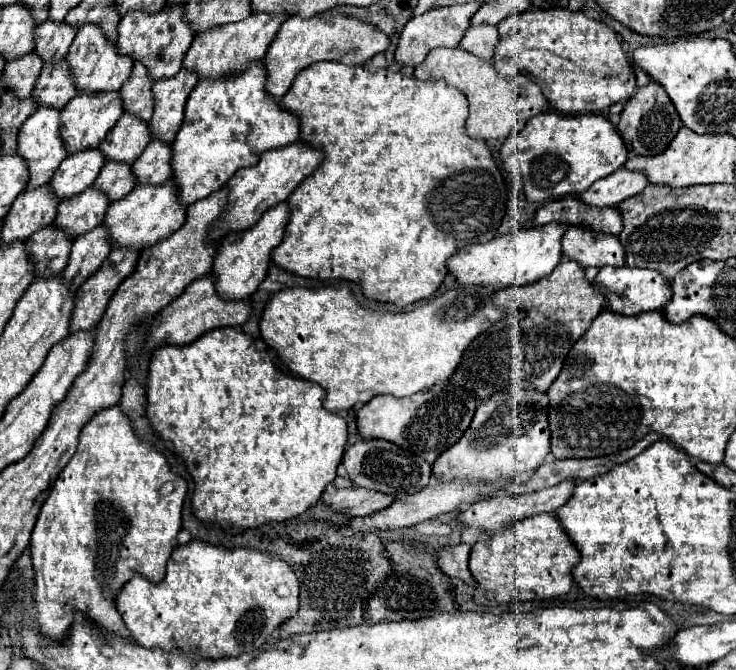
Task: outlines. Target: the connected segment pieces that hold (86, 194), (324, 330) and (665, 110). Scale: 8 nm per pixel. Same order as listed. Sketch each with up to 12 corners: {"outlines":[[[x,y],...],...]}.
{"outlines":[[[95,186],[67,198],[55,222],[81,236],[99,226],[109,198]],[[457,286],[411,312],[285,288],[261,334],[339,412],[453,376],[509,314]],[[655,80],[627,100],[617,128],[633,154],[671,144],[681,118]]]}

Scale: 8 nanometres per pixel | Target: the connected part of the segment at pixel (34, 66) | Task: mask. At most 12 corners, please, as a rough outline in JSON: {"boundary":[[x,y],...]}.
{"boundary":[[37,52],[9,60],[1,78],[31,94],[43,66]]}

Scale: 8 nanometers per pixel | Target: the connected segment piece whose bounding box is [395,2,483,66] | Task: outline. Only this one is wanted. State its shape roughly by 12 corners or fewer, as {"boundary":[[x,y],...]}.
{"boundary":[[483,2],[413,16],[395,60],[417,66],[437,46],[457,48]]}

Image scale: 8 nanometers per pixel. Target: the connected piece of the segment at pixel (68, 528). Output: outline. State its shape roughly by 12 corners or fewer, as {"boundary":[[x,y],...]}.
{"boundary":[[119,406],[81,428],[29,548],[37,622],[113,606],[177,546],[187,482]]}

